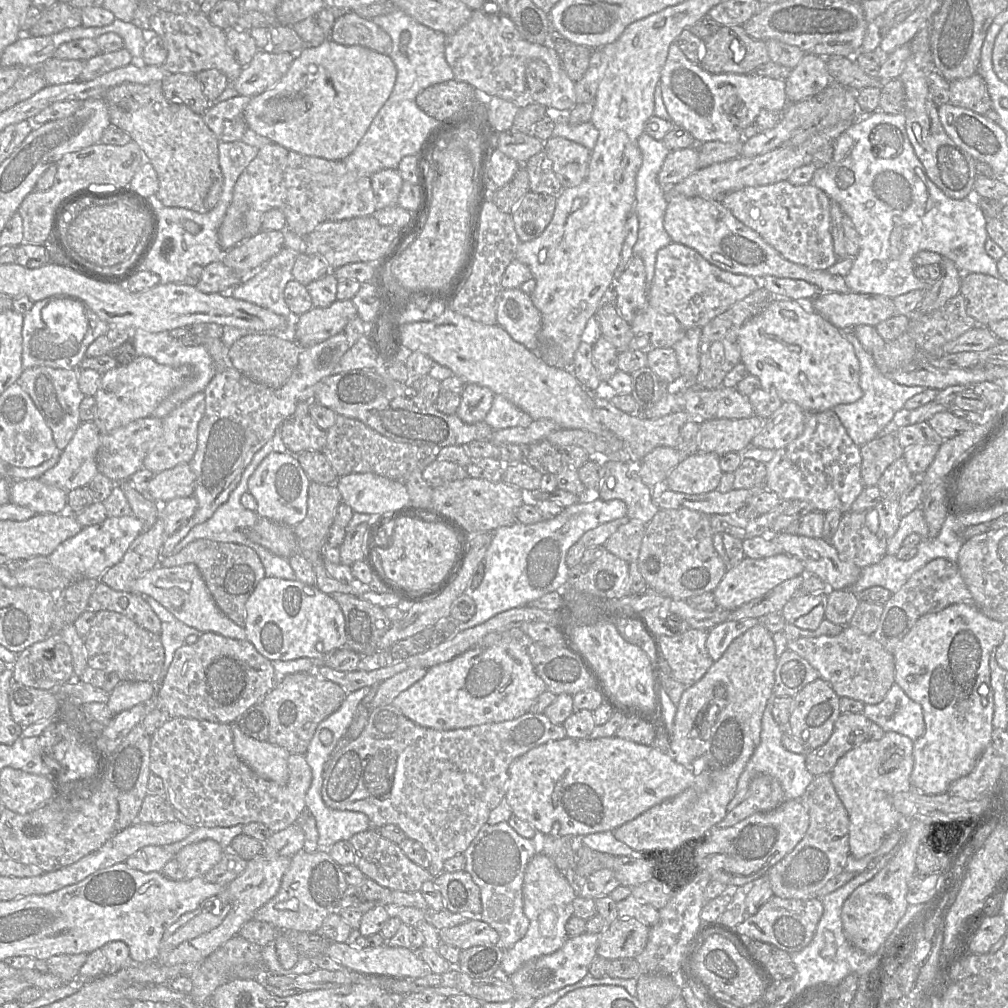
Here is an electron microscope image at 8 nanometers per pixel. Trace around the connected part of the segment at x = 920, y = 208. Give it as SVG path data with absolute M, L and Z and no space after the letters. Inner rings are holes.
M877 110L869 115L864 115L860 119L854 121L854 123L845 130L833 144L834 155L830 163L825 165L822 168L816 169L811 183L823 190L831 200L836 201L843 212L851 219L855 229L857 230L860 238L859 252L854 257L847 255L845 258L838 259L831 267L826 271L834 275L840 275L845 278L847 286L850 288L853 293L861 294L876 294L883 295L894 299L897 296L908 293L912 290L927 290L932 282L922 281L917 278L914 274L915 264L913 262L914 256L920 251L932 251L939 253L942 257L948 258L955 262L956 267L961 271L961 273L983 273L988 274L997 278L1001 278L999 271L997 269L997 261L990 257L985 250L985 242L988 238L988 233L986 230L986 216L979 207L977 203L976 195L973 197L966 197L964 199L958 200L948 197L940 188L938 188L926 175L924 166L916 156L914 149L908 138L906 127L905 127L905 115L901 114L888 114L881 110ZM881 131L886 132L886 135L878 136L877 142L877 133ZM888 138L893 139L893 149L888 149L891 153L887 154L884 150L884 143Z

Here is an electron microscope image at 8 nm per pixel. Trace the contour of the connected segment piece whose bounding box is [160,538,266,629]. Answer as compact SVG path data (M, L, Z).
M197 539L178 553L166 558L162 558L160 565L165 568L182 566L185 564L195 564L199 569L211 595L213 596L219 609L228 616L234 623L245 629L245 605L249 597L254 592L259 582L266 577L264 566L257 553L248 546L229 542L218 542L209 539Z

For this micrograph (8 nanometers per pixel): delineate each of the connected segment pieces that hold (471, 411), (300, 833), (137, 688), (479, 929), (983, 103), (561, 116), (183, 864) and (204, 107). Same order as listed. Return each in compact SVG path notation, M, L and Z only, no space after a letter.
M464 384L460 394L458 417L466 424L485 421L491 408L494 393L487 387L477 384Z
M294 823L284 830L272 833L263 843L263 852L269 858L278 856L293 857L302 851L304 845L304 830Z
M120 681L109 694L106 703L113 715L132 708L138 704L145 704L154 693L154 684L148 681Z
M471 917L467 922L438 931L440 942L465 950L473 946L496 945L499 934L479 917Z
M973 74L967 78L950 81L951 104L984 115L991 108L991 98L984 79Z
M546 108L546 116L555 122L552 136L562 137L583 145L592 150L597 142L599 133L595 126L589 122L580 125L570 125L569 111L559 111L554 108Z
M212 839L189 844L179 850L174 859L183 870L187 880L204 877L221 859L223 848Z
M168 74L162 81L165 97L174 103L182 103L194 113L203 116L210 108L201 83L192 74Z

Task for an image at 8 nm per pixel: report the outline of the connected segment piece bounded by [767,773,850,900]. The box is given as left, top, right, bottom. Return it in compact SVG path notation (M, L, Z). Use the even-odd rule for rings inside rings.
M830 773L815 776L801 802L809 814L808 829L795 848L767 871L773 895L780 898L816 898L817 892L831 878L844 871L850 855L849 816L835 791Z

